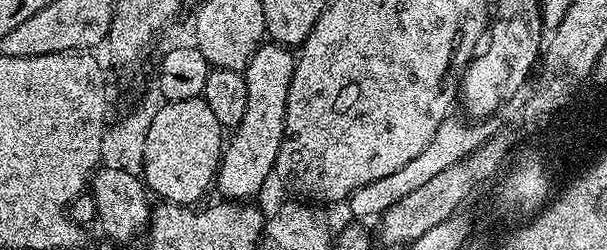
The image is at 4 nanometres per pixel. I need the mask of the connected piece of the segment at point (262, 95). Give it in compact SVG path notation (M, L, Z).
M265 42L244 69L246 78L246 118L231 133L220 157L220 166L214 181L220 187L221 197L232 202L244 202L263 186L268 175L273 175L280 144L284 141L286 98L292 75L296 69L293 53L282 44Z

